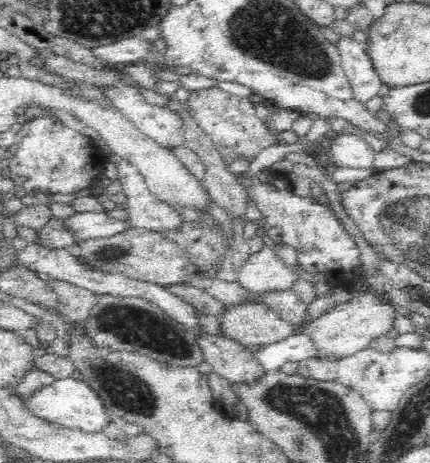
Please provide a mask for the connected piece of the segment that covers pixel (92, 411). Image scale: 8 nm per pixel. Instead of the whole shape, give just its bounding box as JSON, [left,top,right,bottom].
[23,378,113,434]

